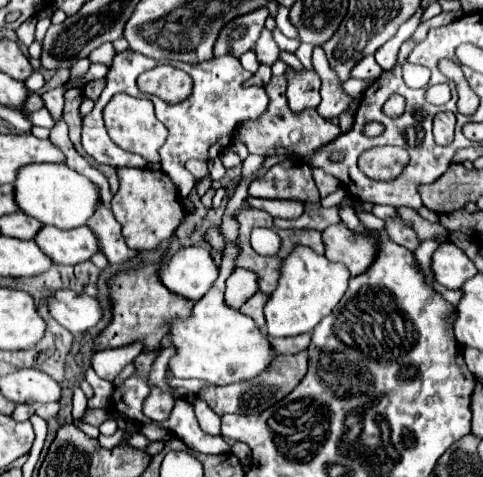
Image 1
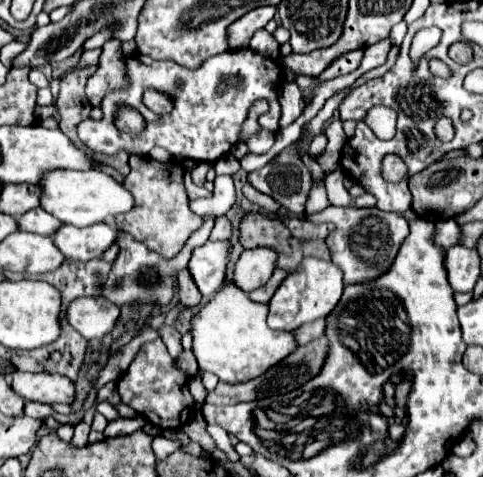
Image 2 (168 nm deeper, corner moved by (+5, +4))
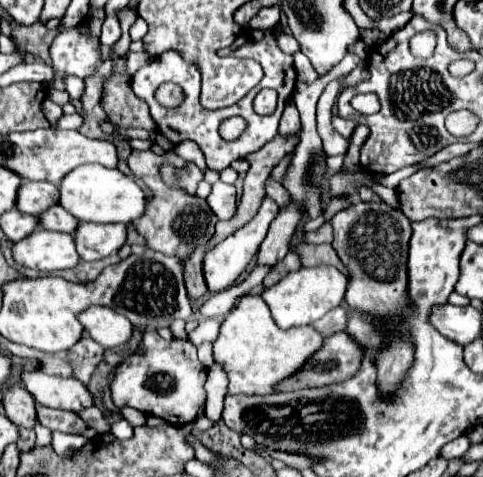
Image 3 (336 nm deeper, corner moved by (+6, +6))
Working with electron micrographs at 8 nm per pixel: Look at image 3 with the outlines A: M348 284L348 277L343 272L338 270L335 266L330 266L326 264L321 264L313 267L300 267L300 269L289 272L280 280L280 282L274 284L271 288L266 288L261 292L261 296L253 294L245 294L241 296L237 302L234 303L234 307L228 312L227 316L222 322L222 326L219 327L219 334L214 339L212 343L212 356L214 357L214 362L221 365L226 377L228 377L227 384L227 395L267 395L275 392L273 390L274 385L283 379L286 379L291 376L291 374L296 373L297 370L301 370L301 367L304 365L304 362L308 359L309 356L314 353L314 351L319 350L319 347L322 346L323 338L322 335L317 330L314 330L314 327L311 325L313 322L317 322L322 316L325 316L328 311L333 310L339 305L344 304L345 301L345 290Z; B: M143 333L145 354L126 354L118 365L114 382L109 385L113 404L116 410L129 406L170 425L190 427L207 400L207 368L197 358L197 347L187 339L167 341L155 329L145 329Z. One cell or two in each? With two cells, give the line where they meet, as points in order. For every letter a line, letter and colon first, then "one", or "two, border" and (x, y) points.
A: two, border (261, 296), (269, 309), (270, 316), (278, 326), (289, 328), (292, 326), (310, 325)
B: one

